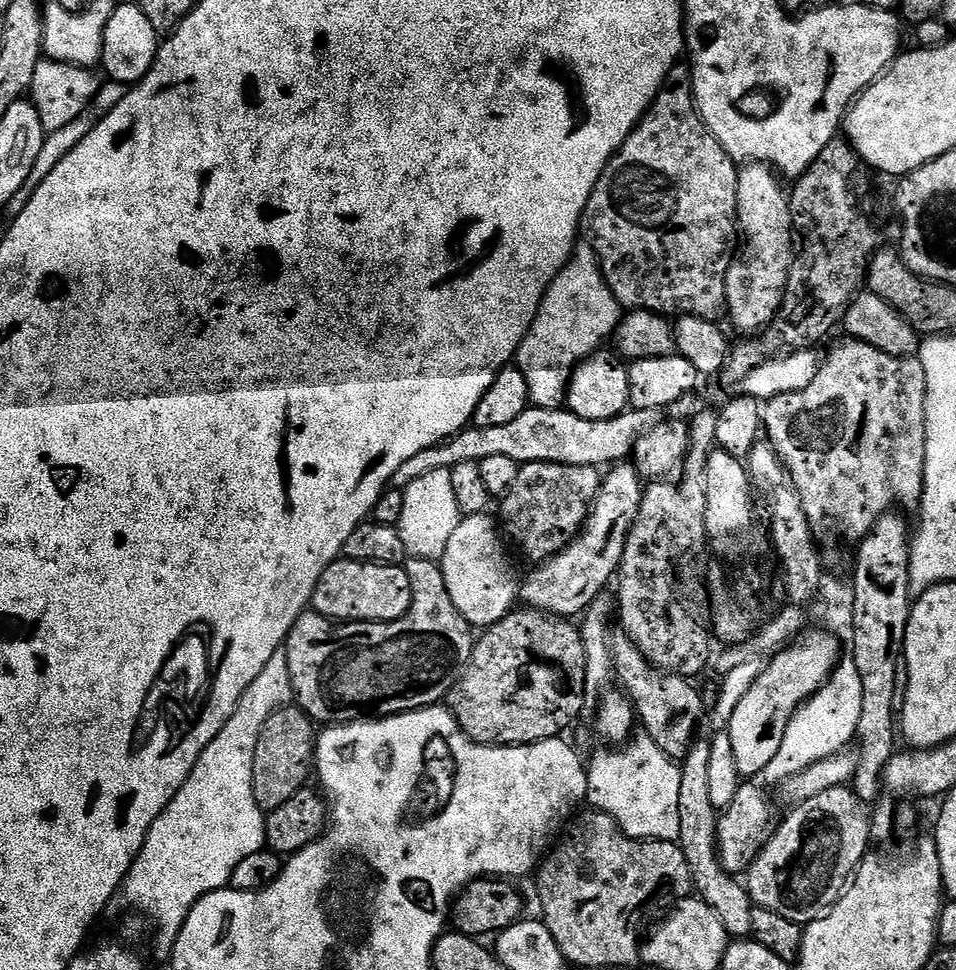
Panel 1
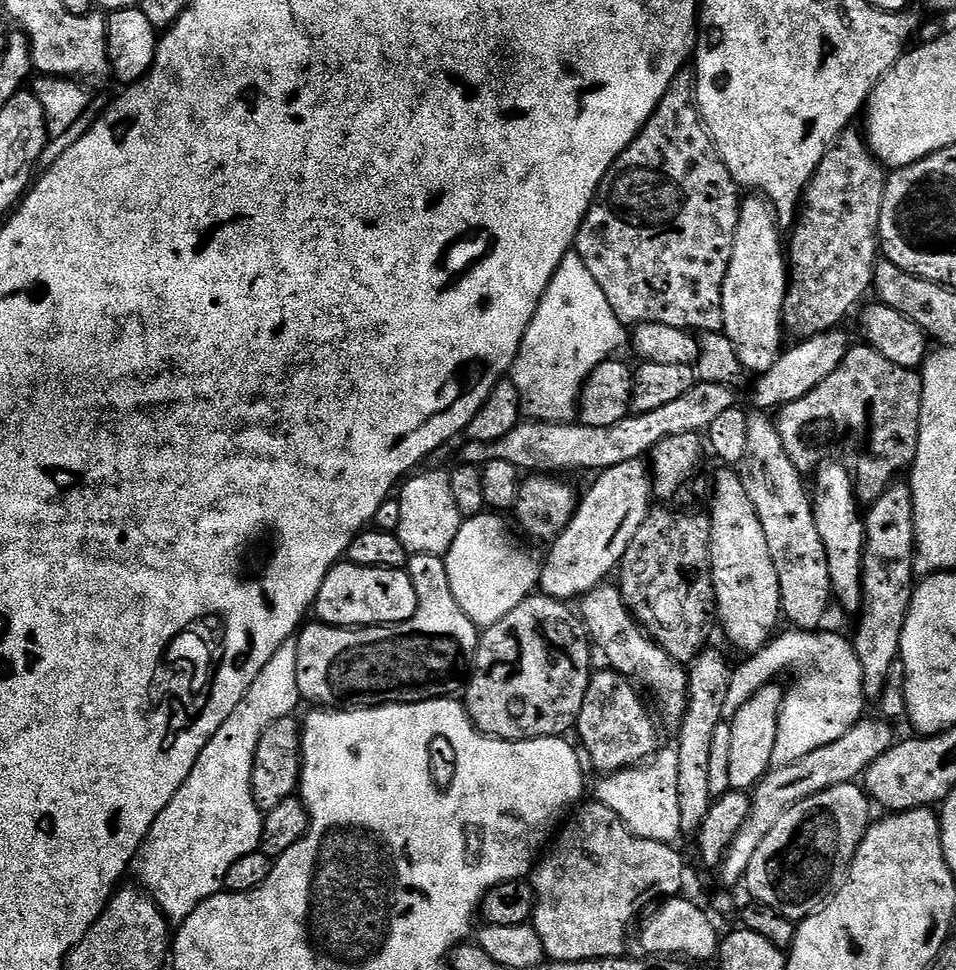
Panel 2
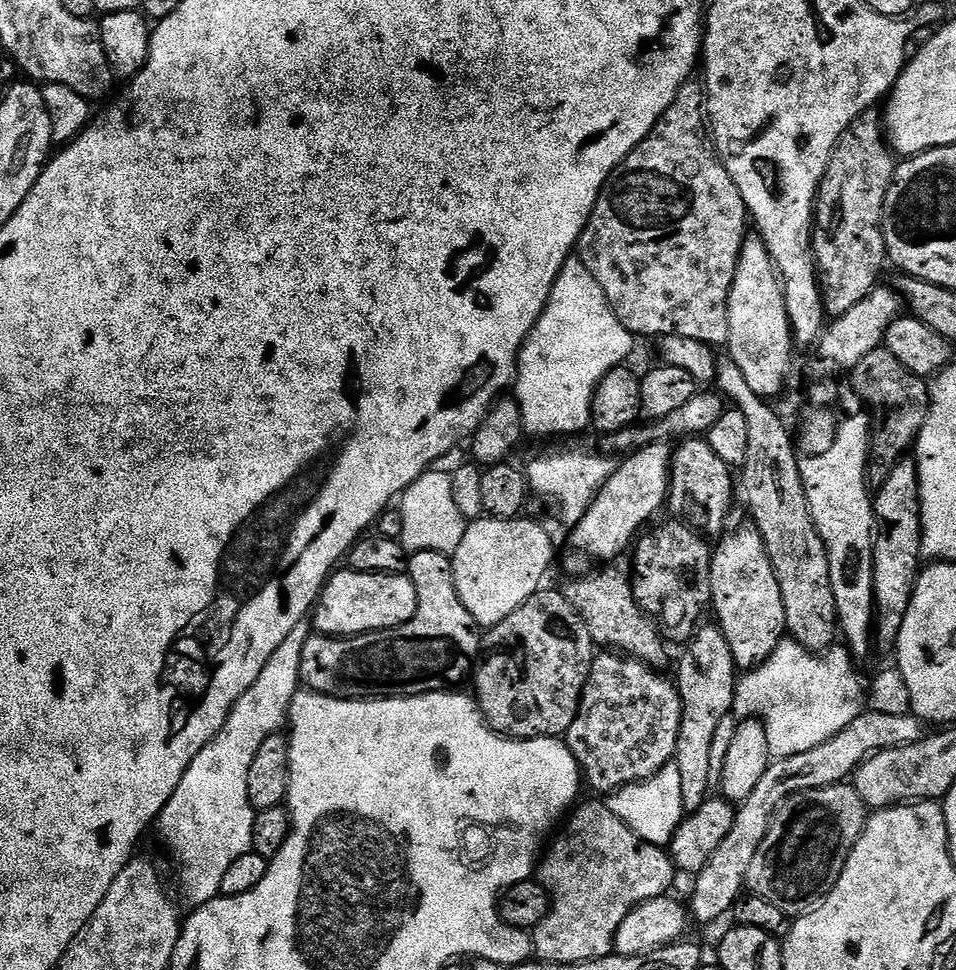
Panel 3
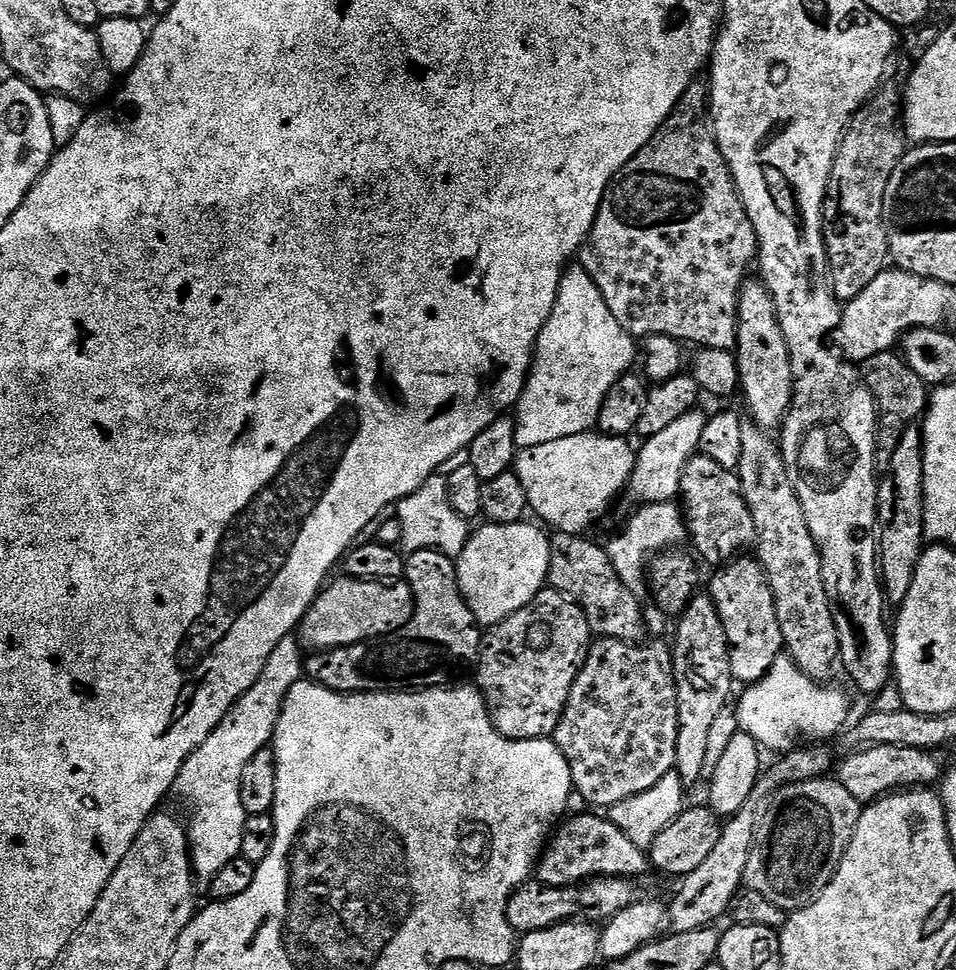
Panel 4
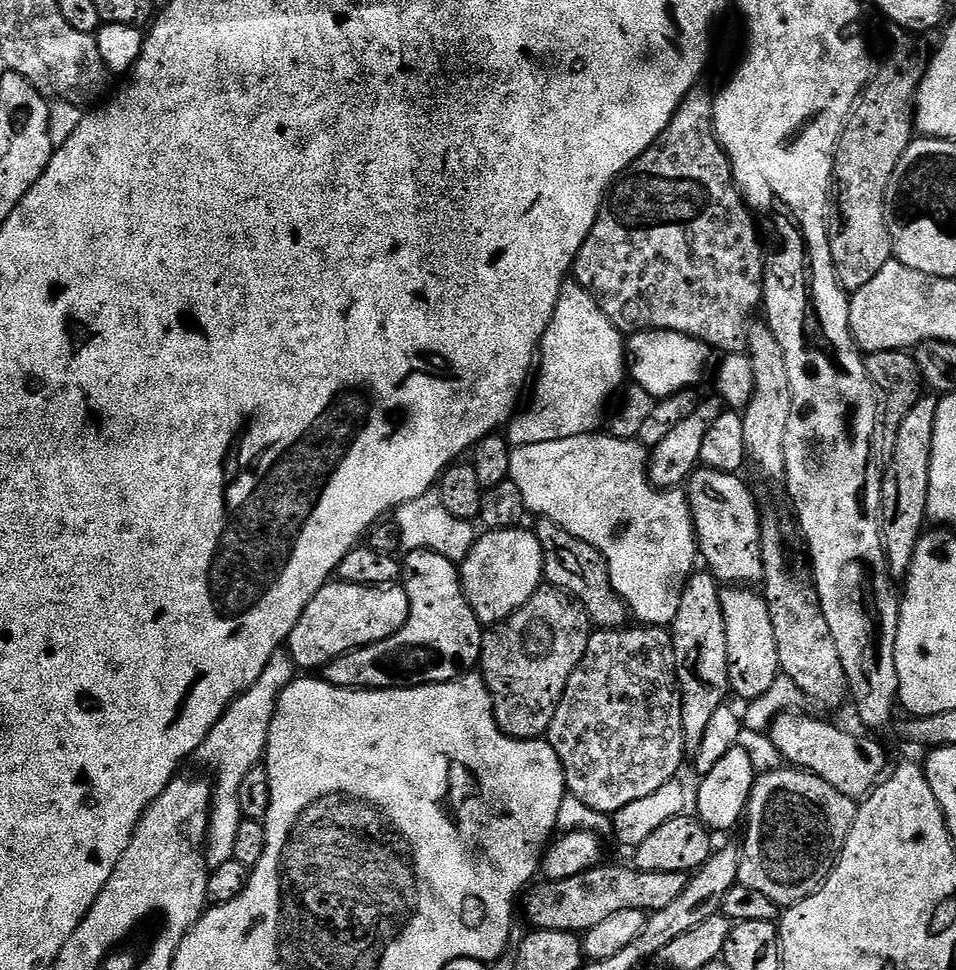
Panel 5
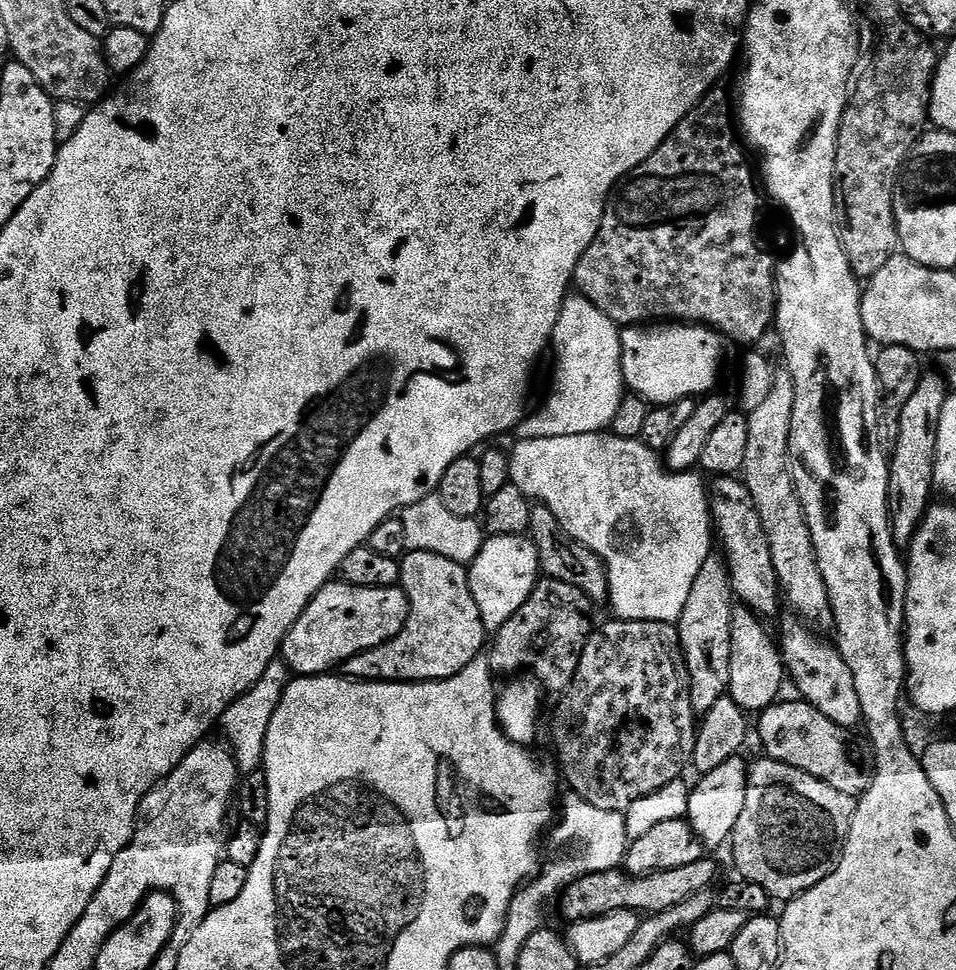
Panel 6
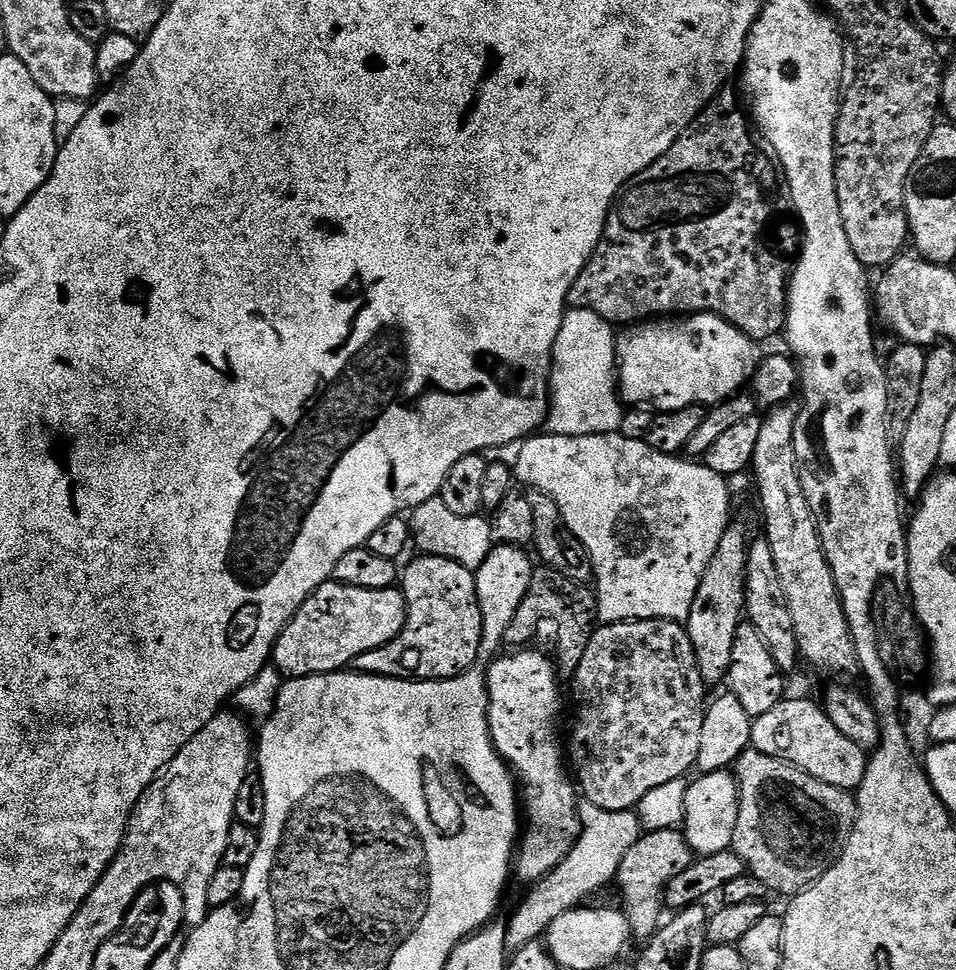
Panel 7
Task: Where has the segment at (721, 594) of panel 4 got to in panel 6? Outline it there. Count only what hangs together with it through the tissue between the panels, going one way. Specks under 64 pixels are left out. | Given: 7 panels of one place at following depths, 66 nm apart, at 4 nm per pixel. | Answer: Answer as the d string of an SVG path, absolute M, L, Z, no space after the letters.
M740 606L732 613L732 653L727 695L745 714L759 714L781 699L780 687L786 684L784 662L777 643L768 637L765 621Z

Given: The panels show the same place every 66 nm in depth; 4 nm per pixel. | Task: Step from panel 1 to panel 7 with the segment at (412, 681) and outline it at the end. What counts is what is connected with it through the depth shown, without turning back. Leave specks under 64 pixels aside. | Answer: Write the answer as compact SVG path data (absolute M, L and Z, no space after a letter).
M417 555L417 560L412 560L408 565L403 565L402 575L399 577L398 584L402 589L406 598L406 606L408 607L408 617L406 618L406 626L400 635L394 637L386 646L382 646L378 650L370 650L366 654L362 654L354 661L354 668L357 672L364 673L365 676L389 676L391 680L442 680L447 682L455 676L462 676L467 668L478 658L479 643L482 642L483 634L483 618L482 610L479 609L479 596L476 593L476 572L471 568L462 566L458 562L454 562L450 558L442 558L441 556Z

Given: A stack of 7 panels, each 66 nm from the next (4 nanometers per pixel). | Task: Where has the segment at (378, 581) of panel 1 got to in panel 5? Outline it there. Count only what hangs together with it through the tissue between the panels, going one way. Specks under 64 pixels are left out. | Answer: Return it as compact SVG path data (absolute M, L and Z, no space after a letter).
M329 582L314 594L306 610L302 610L302 618L298 618L287 638L286 651L292 655L297 669L323 669L334 658L398 634L398 630L406 626L411 609L410 598L403 586L371 588Z

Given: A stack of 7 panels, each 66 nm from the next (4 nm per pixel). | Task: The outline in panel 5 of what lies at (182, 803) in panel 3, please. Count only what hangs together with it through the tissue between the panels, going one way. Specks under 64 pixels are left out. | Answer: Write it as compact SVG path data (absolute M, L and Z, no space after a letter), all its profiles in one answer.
M288 651L275 652L270 662L266 662L266 670L262 670L258 682L254 682L254 686L247 688L238 699L232 701L200 748L198 760L212 768L220 768L220 777L214 780L212 818L208 821L206 855L209 869L234 859L234 844L238 842L238 826L242 819L238 802L242 778L246 778L246 774L250 774L250 770L265 759L268 735L276 717L280 695L282 690L286 690L286 686L292 684L297 672L297 666Z

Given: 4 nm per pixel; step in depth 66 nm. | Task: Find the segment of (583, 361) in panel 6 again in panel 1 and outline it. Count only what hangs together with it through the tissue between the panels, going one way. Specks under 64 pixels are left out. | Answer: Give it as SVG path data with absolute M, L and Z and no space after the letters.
M583 242L572 249L568 264L554 278L540 303L534 322L516 352L515 367L522 370L531 407L558 408L565 403L572 371L601 351L604 339L620 325L622 306L604 281L600 261Z

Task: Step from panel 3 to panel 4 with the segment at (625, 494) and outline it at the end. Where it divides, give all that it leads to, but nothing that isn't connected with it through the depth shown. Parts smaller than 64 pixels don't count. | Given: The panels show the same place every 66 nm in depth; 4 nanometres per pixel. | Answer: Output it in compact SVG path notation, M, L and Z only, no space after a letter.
M702 408L688 411L673 425L666 426L661 433L647 437L644 446L637 451L636 466L626 489L626 497L634 506L665 504L679 497L682 476L692 457L700 449L702 433L709 415Z

